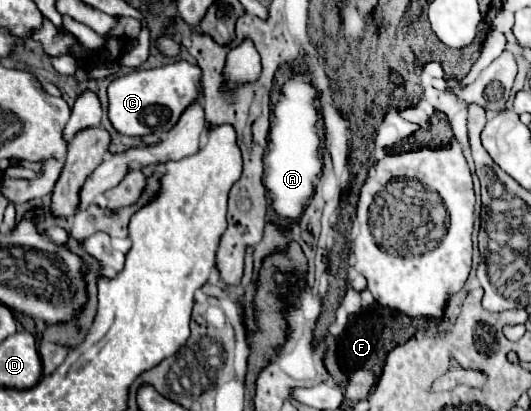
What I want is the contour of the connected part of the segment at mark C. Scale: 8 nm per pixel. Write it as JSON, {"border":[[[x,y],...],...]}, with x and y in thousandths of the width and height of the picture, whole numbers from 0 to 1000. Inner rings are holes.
{"border":[[[348,148],[311,158],[281,173],[250,173],[232,187],[217,187],[205,202],[205,290],[213,309],[243,333],[269,333],[284,324],[315,324],[345,275],[352,255],[371,241],[371,202],[379,192],[379,173],[371,158],[356,158]]]}

